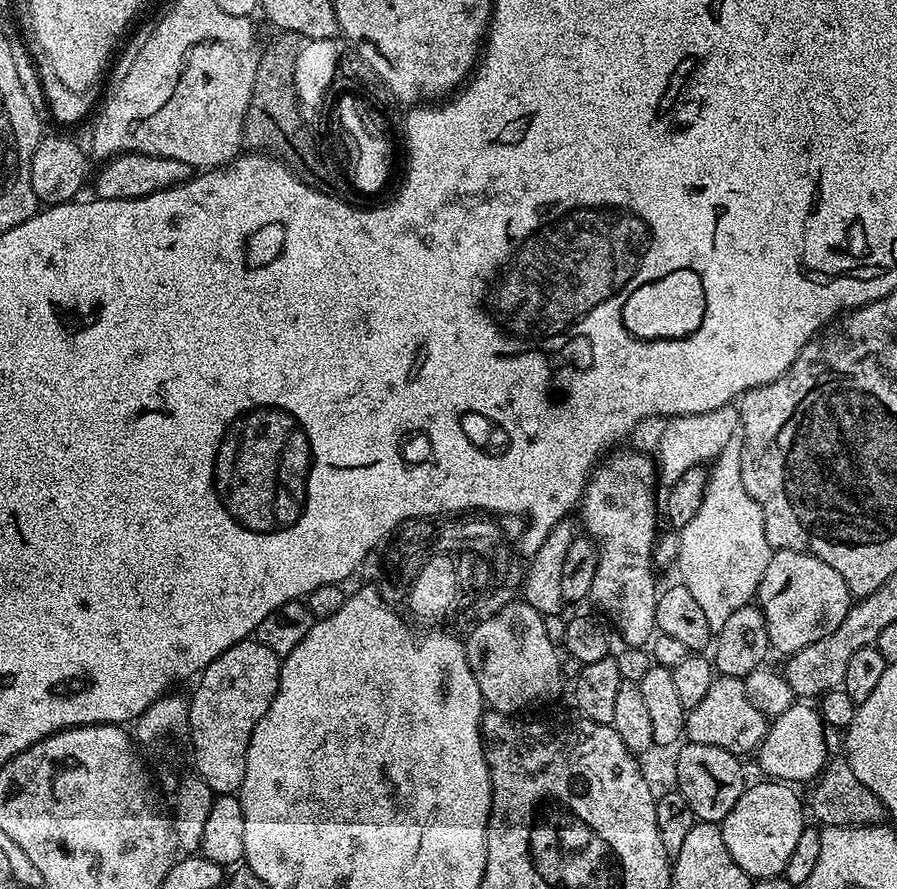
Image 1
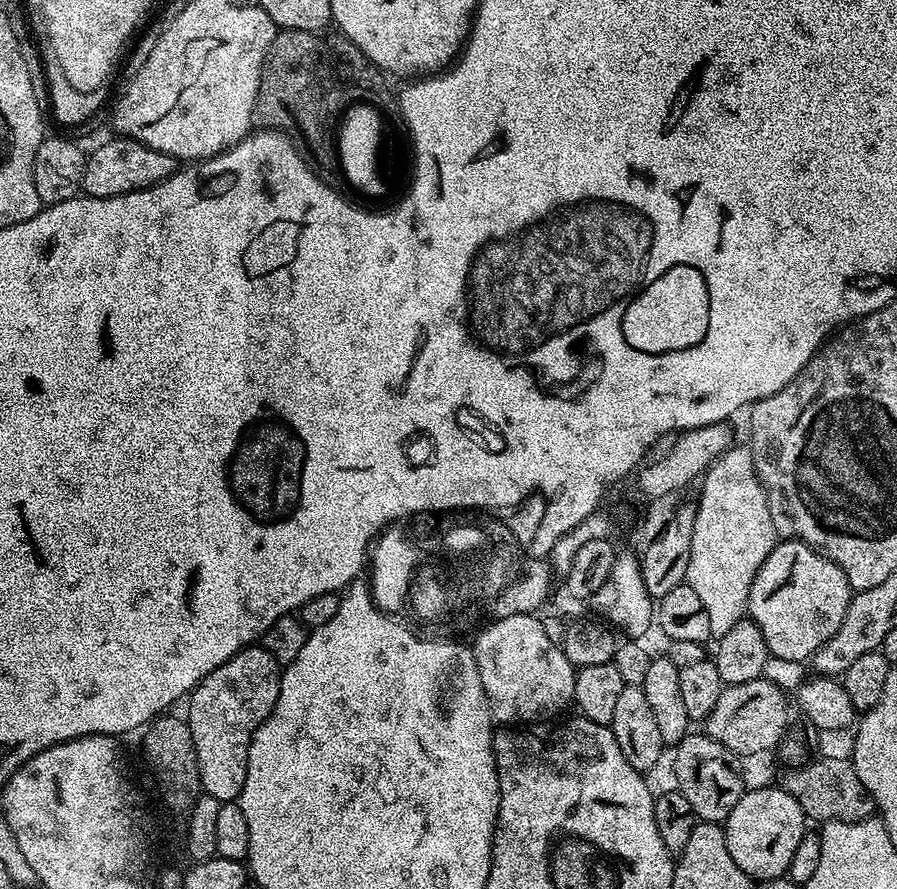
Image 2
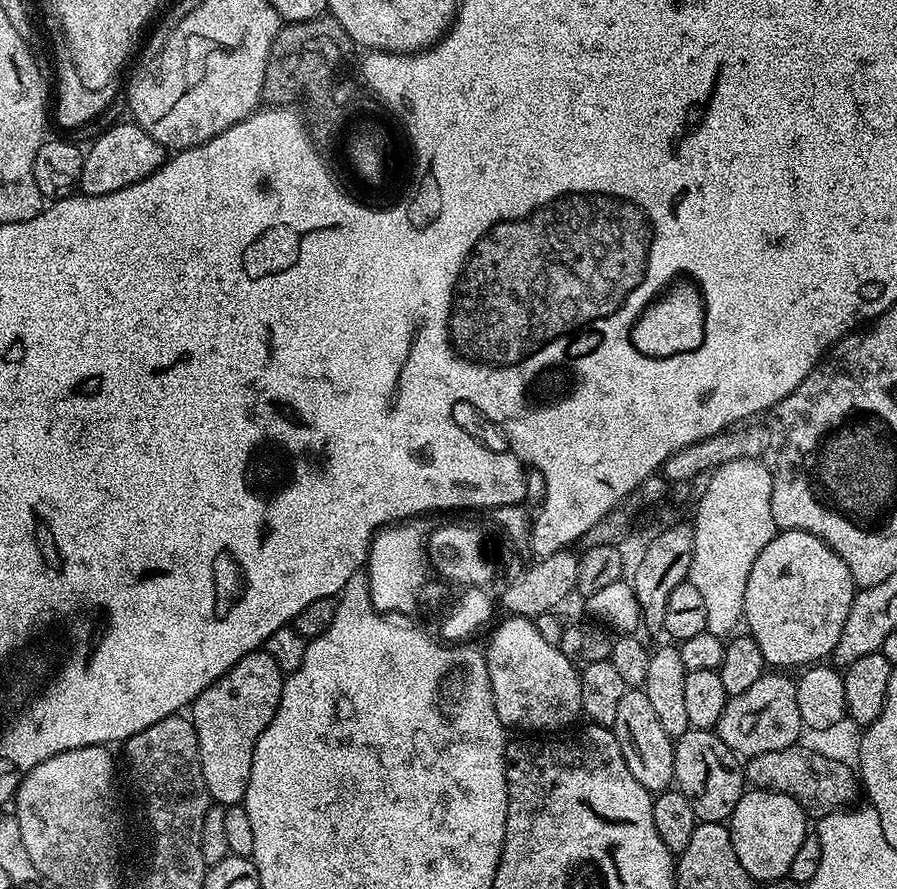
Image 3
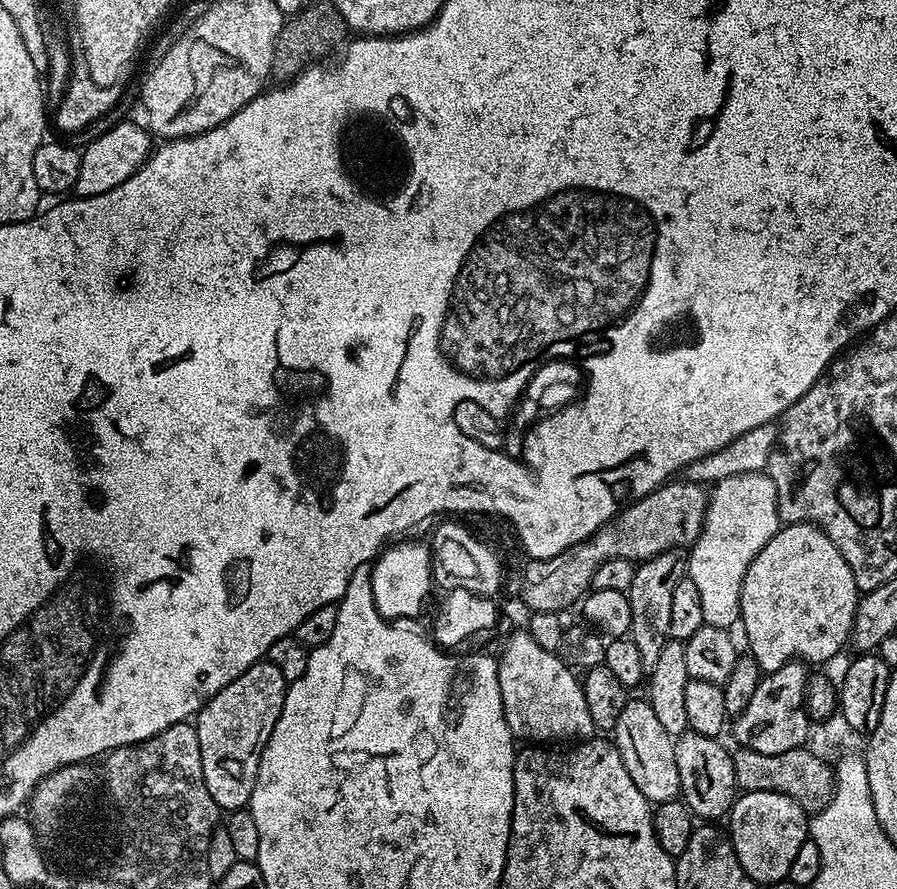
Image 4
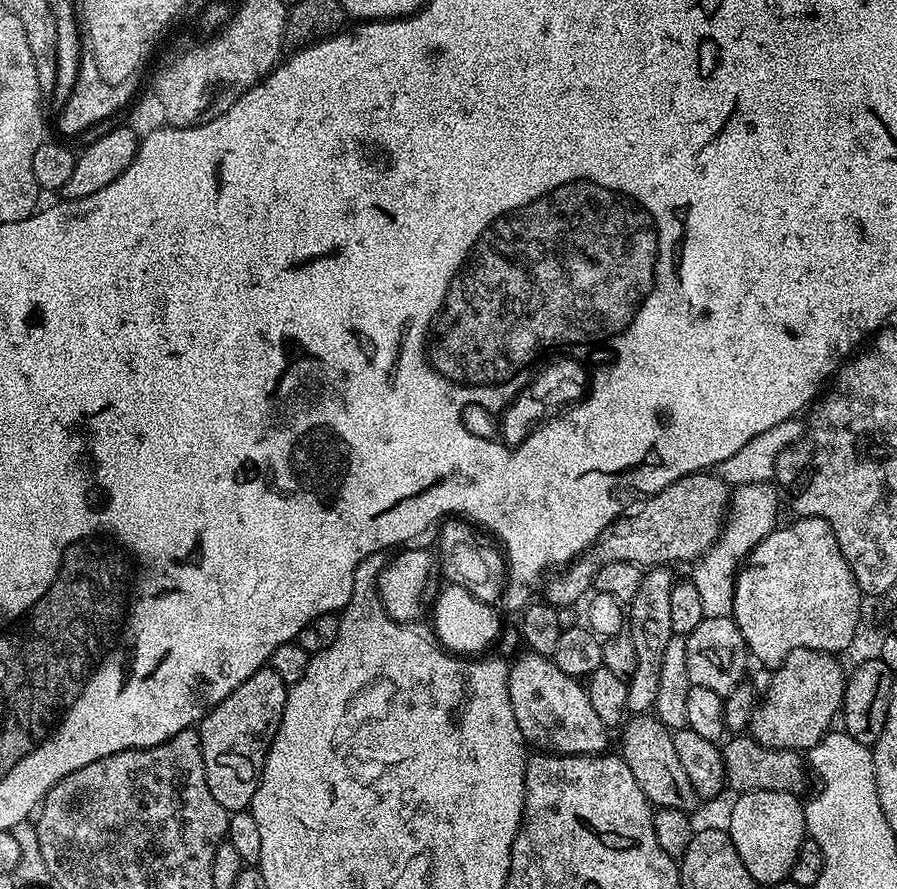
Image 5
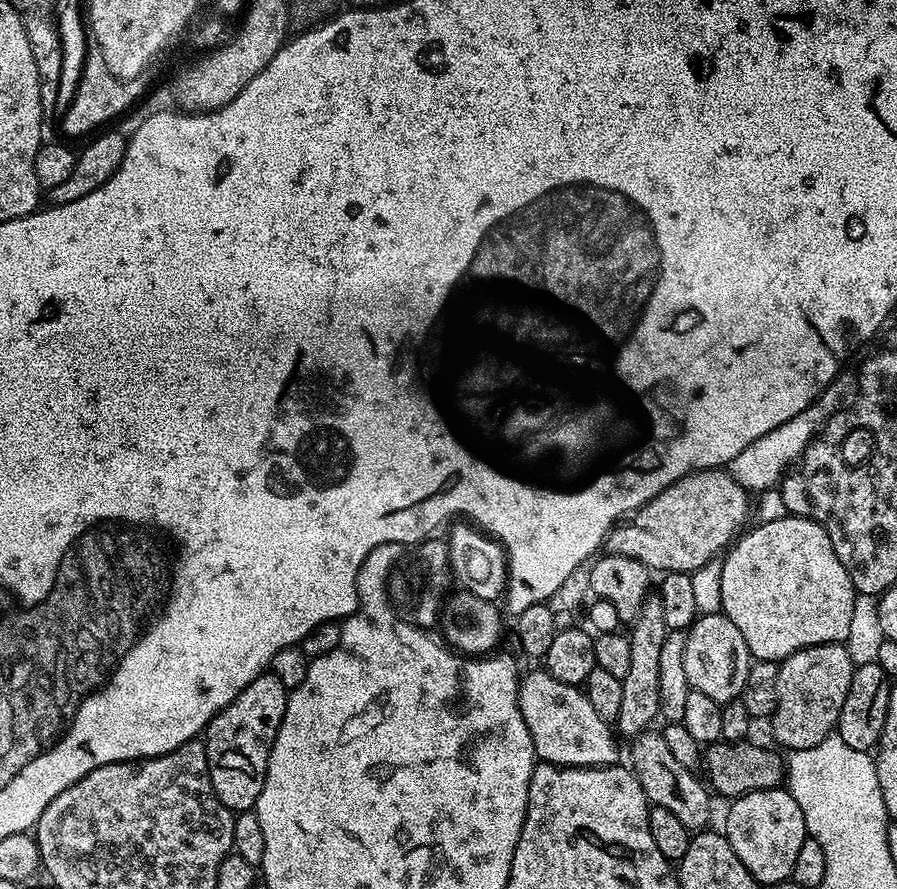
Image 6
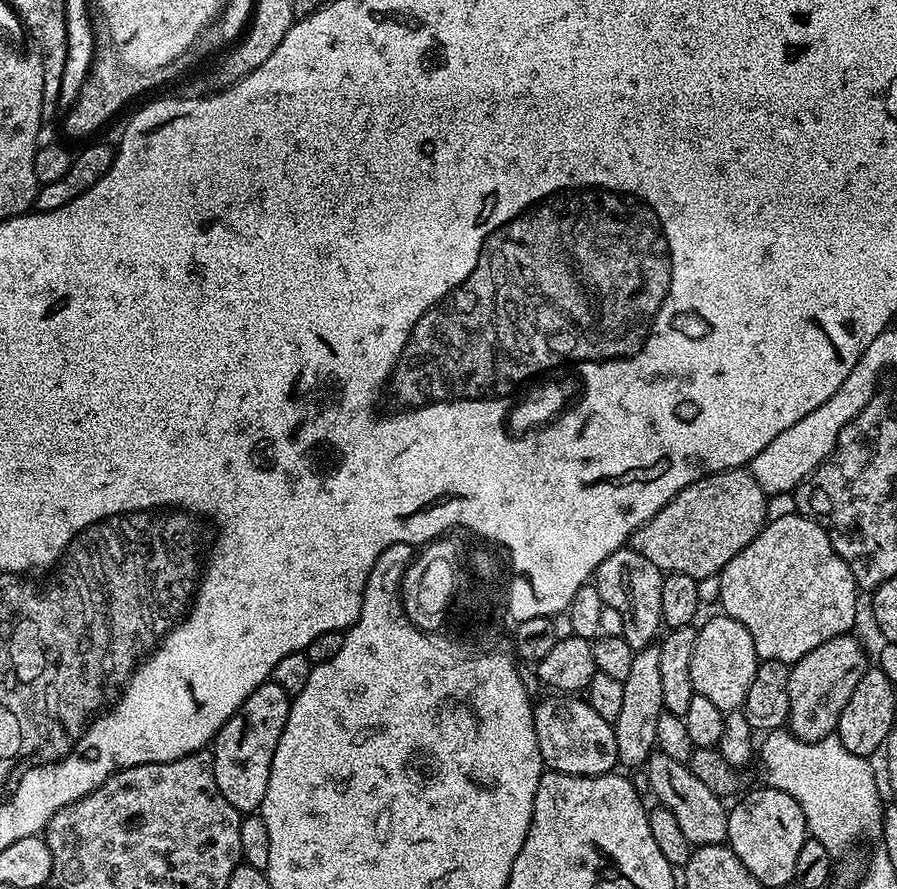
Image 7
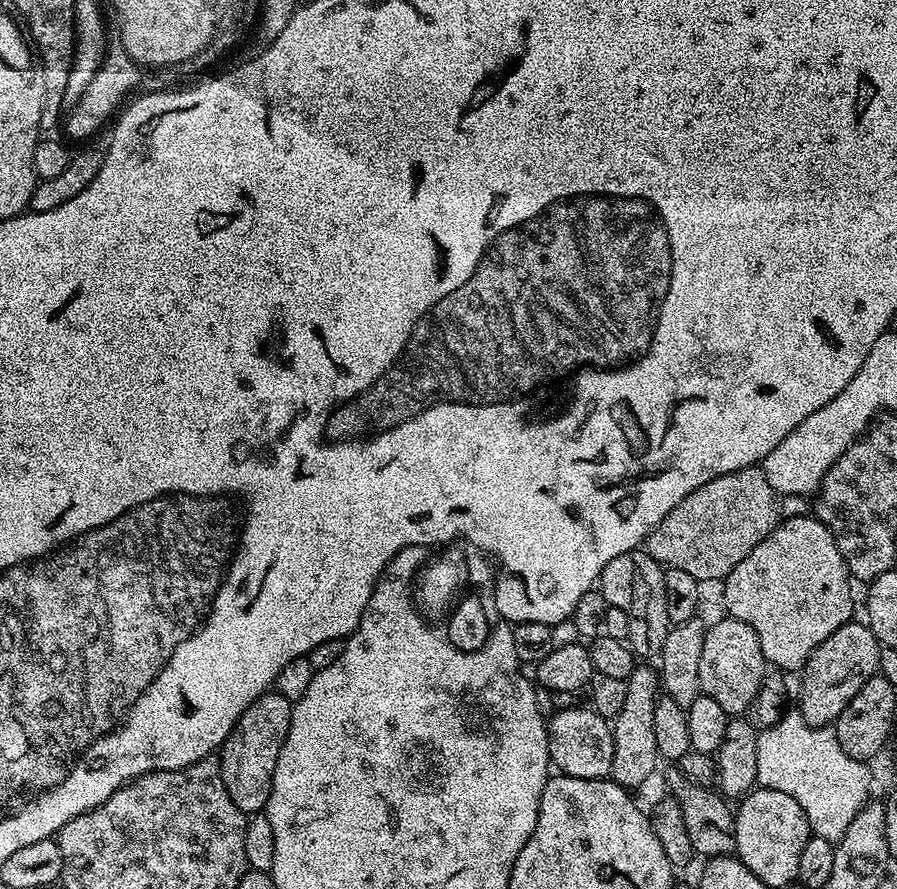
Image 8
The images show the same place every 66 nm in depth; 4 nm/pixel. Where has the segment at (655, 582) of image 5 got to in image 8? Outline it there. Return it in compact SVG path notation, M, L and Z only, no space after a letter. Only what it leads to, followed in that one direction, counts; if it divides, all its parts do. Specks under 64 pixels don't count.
M637 663L636 669L626 680L626 699L622 710L611 721L612 737L614 738L614 762L610 779L615 784L629 790L636 790L652 776L656 768L656 760L660 756L658 742L654 738L654 706L661 691L660 678L655 667L647 668L647 663Z

